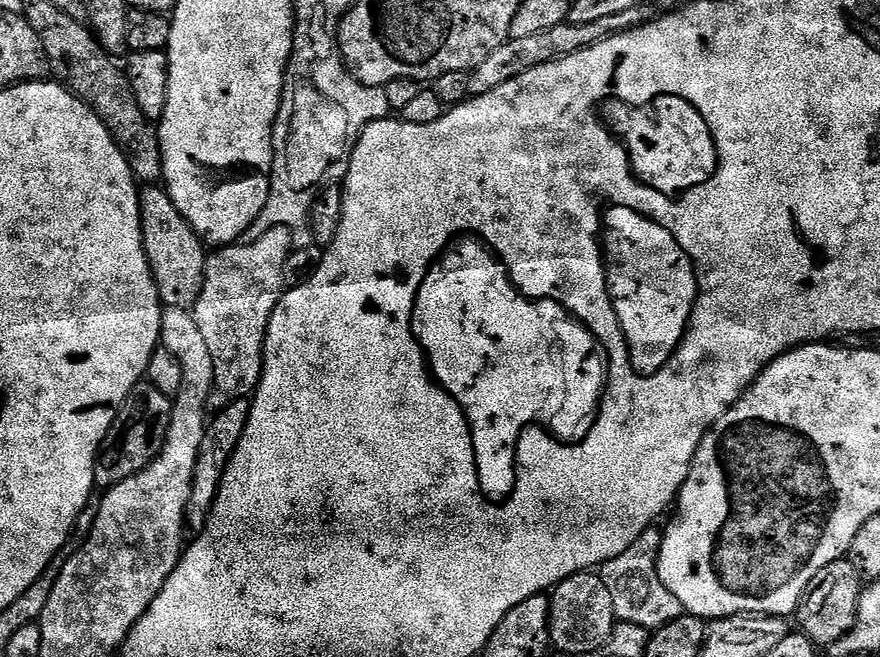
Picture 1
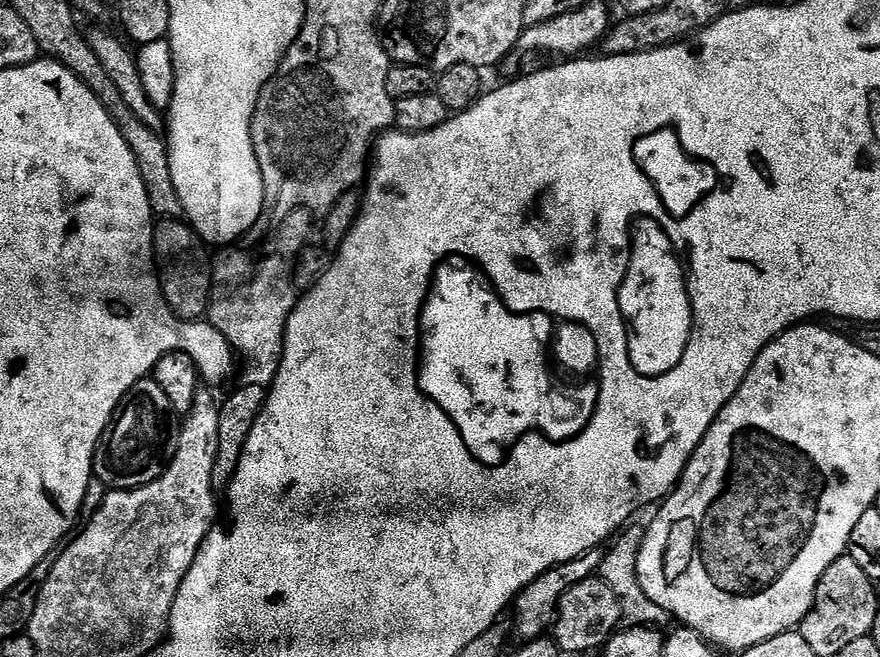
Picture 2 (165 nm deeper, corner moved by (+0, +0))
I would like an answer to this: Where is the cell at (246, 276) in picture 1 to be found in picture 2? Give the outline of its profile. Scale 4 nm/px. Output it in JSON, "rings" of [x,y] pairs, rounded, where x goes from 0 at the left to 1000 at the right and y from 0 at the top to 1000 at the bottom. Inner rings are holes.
{"rings":[[[349,321],[330,323],[313,346],[306,384],[291,393],[268,381],[252,381],[242,394],[241,447],[234,476],[239,493],[261,521],[270,548],[270,572],[284,588],[303,592],[318,562],[323,537],[323,504],[339,455],[332,429],[332,400],[339,391],[345,358],[350,353]]]}

